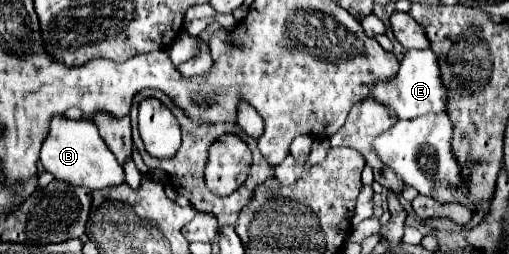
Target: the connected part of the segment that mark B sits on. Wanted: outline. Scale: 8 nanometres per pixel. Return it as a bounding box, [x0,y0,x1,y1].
[39,116,123,190]

